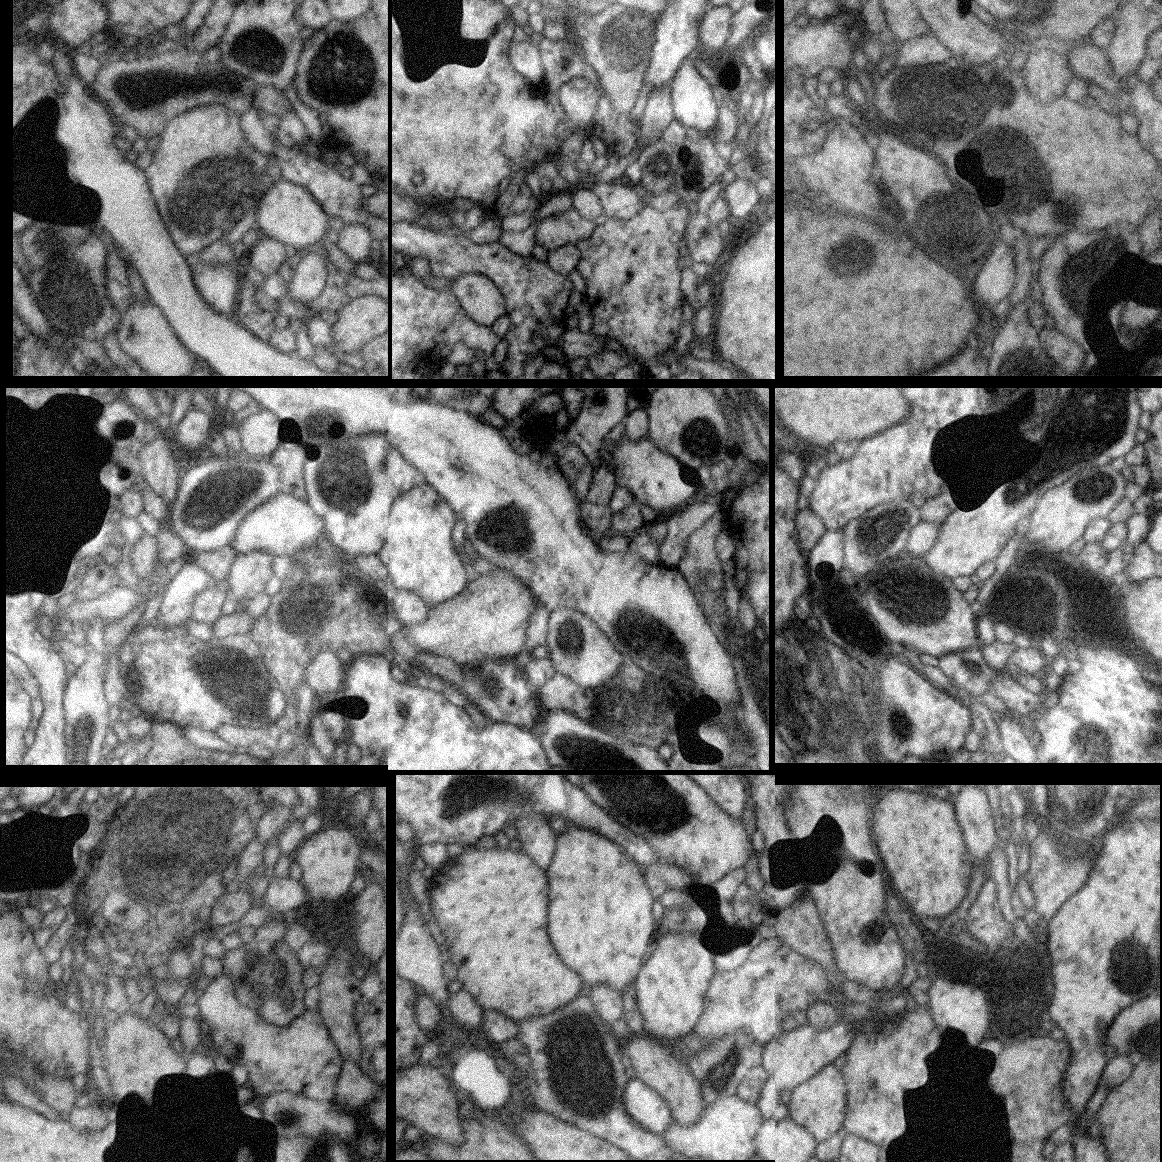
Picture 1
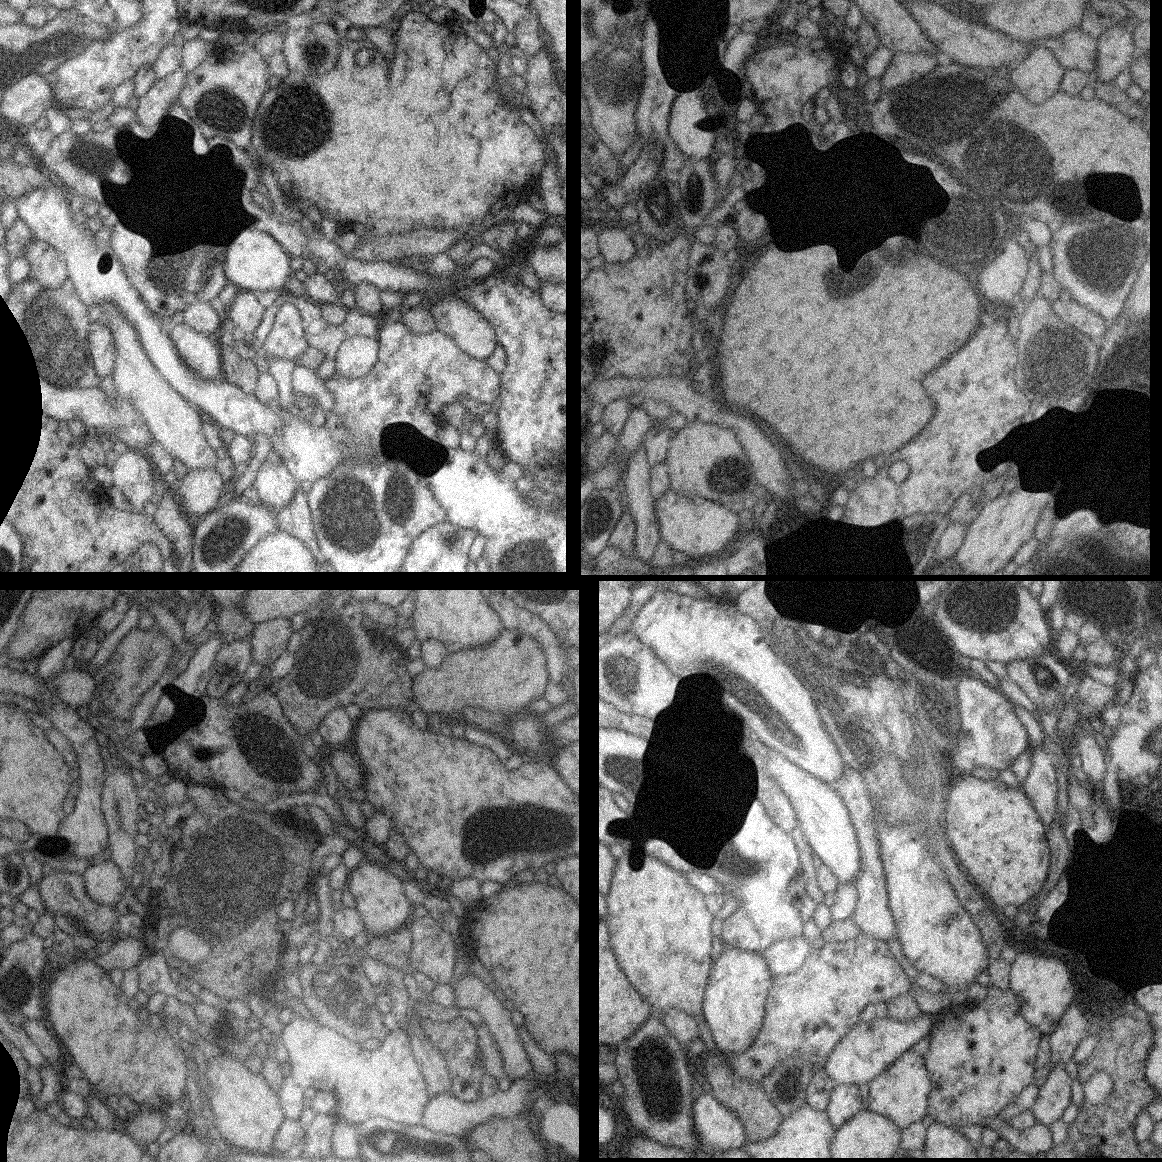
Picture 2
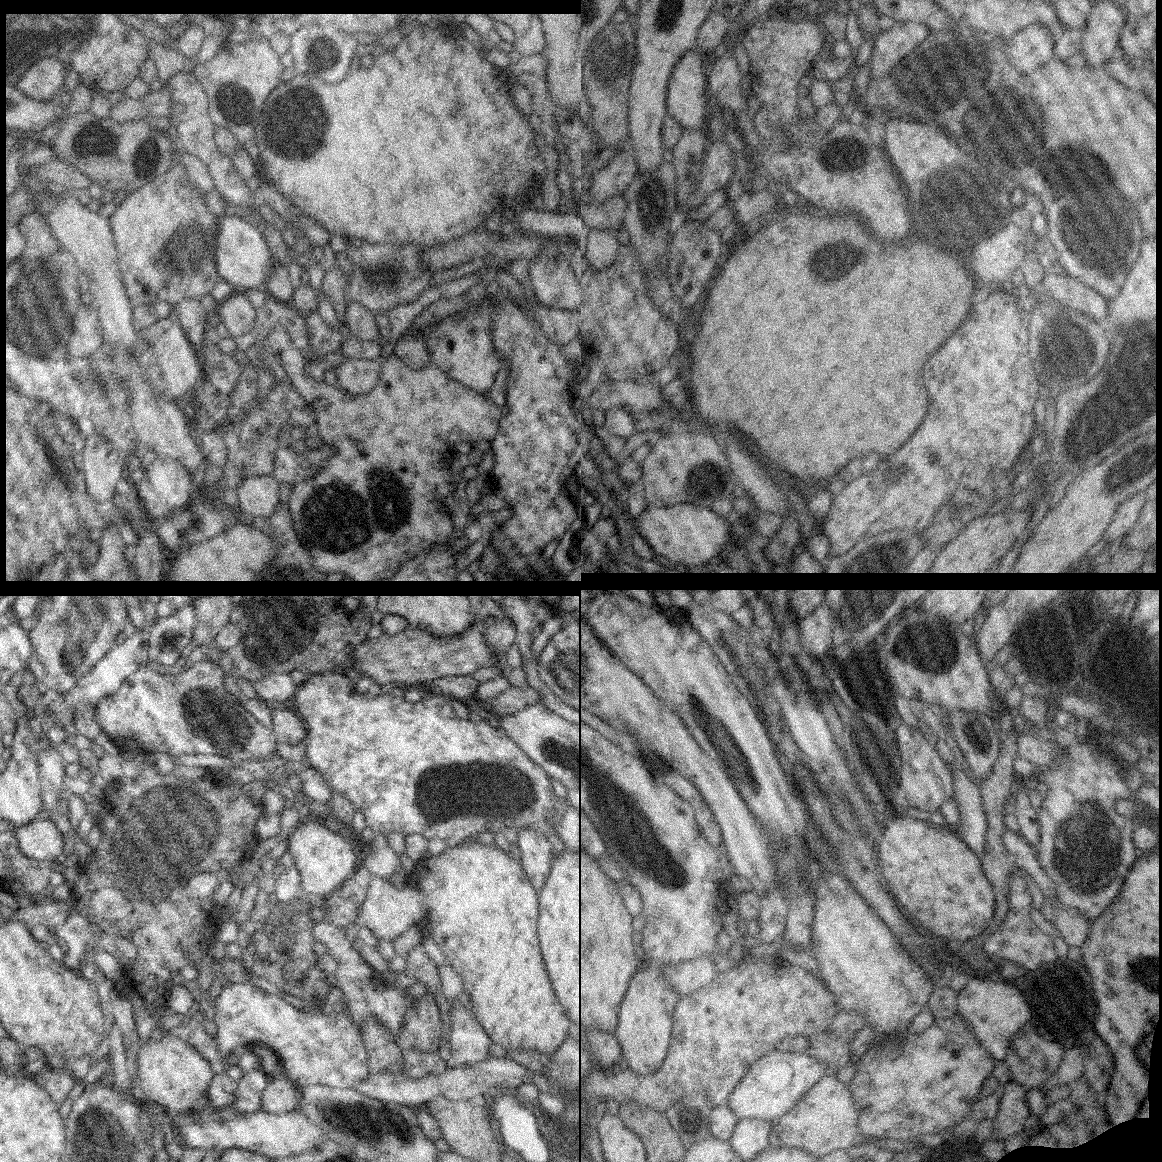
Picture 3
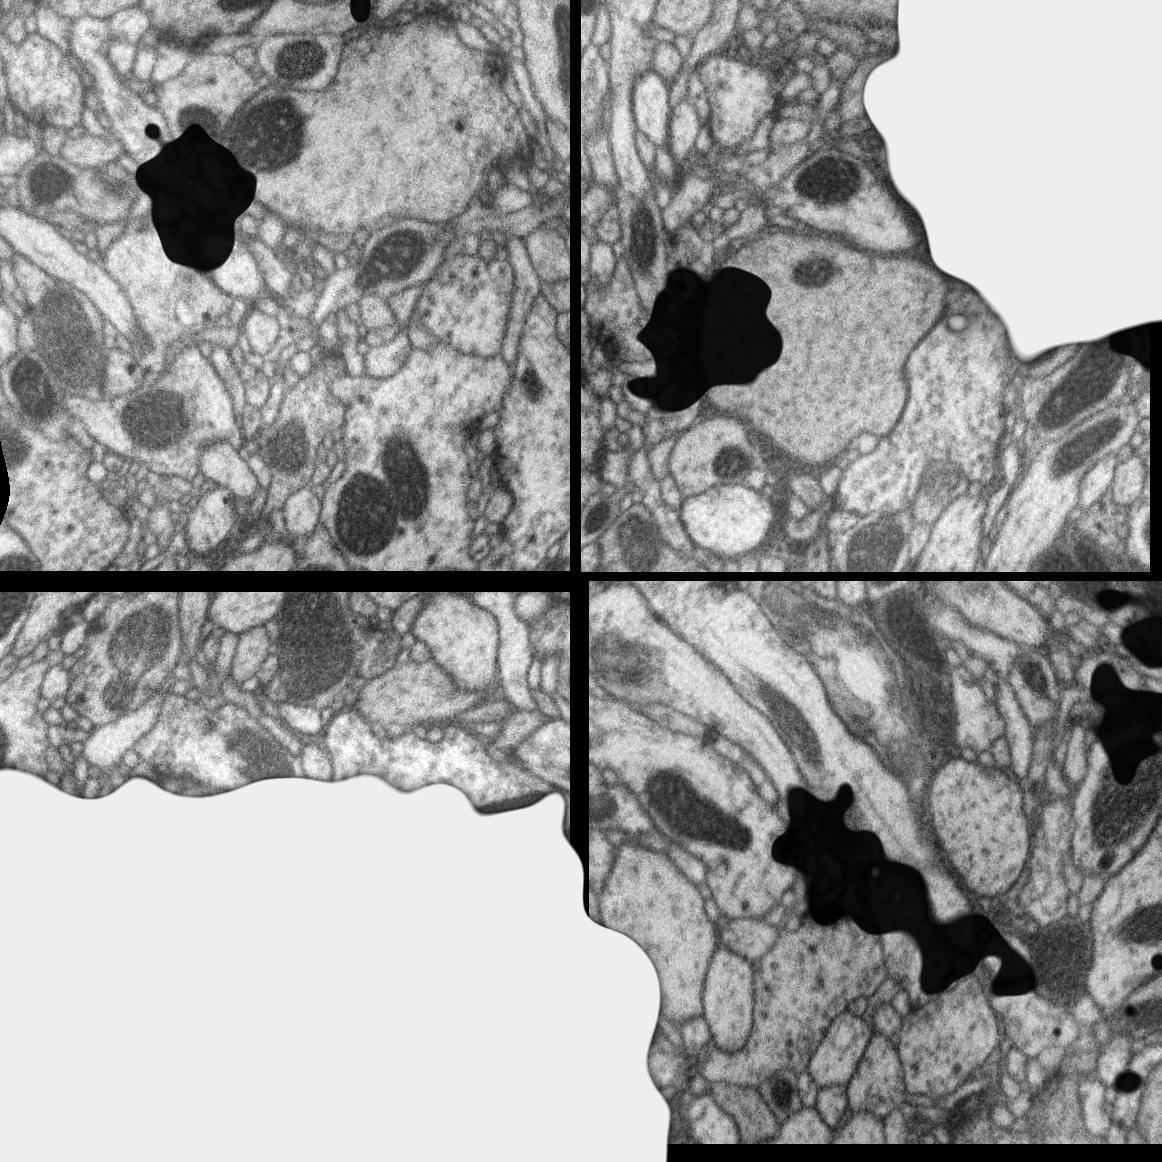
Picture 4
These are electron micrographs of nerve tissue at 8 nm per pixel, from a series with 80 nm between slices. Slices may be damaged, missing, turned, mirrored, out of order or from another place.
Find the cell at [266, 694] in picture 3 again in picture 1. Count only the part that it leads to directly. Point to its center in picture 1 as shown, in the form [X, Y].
[326, 674]

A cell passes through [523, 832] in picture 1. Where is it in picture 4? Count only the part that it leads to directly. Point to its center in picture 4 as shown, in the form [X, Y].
[597, 857]

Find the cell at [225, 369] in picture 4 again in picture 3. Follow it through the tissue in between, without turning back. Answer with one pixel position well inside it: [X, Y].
[193, 318]

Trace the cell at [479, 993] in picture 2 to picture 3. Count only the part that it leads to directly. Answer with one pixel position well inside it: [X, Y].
[470, 1042]

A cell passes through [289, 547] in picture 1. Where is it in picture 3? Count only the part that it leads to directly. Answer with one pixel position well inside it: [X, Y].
[228, 564]

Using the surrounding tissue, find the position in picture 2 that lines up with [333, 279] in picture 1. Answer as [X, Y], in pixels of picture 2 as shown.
[317, 325]

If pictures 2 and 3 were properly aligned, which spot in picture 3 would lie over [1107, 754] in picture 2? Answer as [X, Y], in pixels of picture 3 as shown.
[1042, 809]

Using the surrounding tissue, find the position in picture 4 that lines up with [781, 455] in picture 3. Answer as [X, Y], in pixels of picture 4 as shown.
[796, 436]

